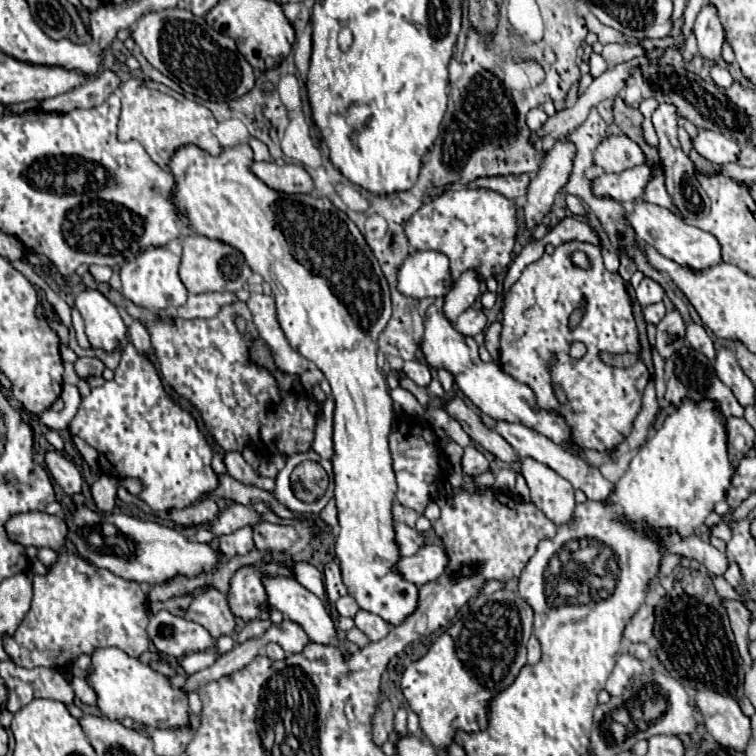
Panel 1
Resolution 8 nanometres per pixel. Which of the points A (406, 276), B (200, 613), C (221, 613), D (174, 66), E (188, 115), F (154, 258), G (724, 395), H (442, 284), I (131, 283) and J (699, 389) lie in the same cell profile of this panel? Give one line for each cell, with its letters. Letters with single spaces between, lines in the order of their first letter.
A H
B C
D
E
F I
G J

